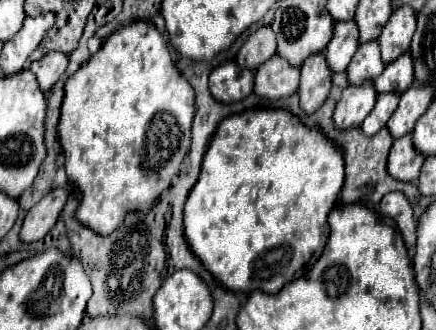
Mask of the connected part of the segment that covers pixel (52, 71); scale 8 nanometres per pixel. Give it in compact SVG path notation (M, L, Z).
M51 51L43 55L39 61L31 63L31 71L35 73L37 83L43 93L47 93L57 83L57 79L65 73L67 65L69 65L69 57L59 51Z

